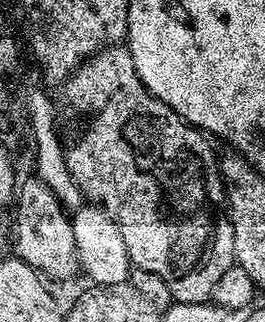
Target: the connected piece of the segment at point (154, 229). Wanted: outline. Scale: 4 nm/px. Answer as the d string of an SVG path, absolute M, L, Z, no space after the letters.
M118 43L100 49L86 59L70 77L60 86L61 99L56 102L57 128L60 132L62 151L65 153L67 170L74 177L75 183L86 202L102 209L119 227L119 235L123 235L123 243L127 243L127 255L136 268L151 271L151 275L159 275L163 283L167 283L167 291L171 291L174 302L199 303L208 302L215 291L219 279L235 264L233 252L233 228L227 212L227 190L225 179L221 175L218 150L213 150L214 142L202 130L192 126L180 117L171 107L167 107L155 95L147 91L147 87L137 78L133 57L124 44Z

